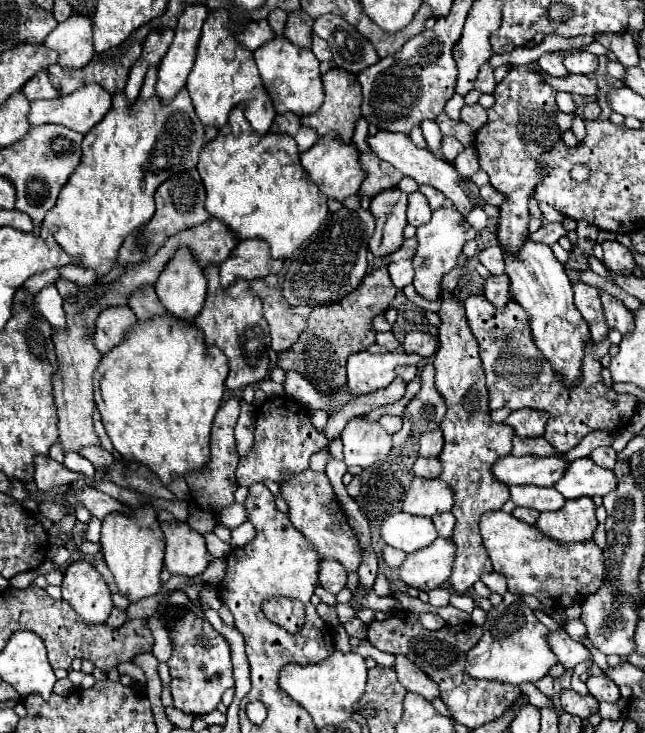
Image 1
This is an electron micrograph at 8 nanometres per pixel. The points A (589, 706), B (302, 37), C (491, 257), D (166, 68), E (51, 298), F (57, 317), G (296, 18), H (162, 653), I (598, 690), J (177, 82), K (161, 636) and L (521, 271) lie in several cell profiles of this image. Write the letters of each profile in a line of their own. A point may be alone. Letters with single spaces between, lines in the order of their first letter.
A
B G
C
D J
E F
H K
I
L

